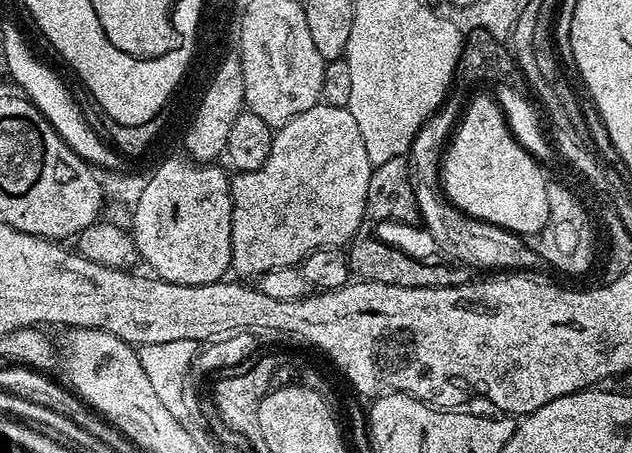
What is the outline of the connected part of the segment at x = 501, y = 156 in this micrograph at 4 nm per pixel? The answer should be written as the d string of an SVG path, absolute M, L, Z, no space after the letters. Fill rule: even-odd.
M491 95L476 96L468 104L460 125L456 128L456 137L451 137L442 157L442 188L447 199L461 213L469 212L469 217L495 224L498 228L506 228L517 234L537 234L541 232L548 220L550 199L547 196L549 181L544 180L544 172L536 157L521 146L508 129L508 119L500 105Z

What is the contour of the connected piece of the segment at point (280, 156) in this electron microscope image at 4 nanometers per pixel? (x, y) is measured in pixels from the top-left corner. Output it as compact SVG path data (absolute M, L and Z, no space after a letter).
M323 102L316 104L310 110L306 110L302 114L298 114L294 118L284 122L284 125L275 129L272 137L272 145L270 146L270 158L266 158L266 162L262 162L262 166L258 170L253 172L236 172L231 177L230 183L232 186L232 233L230 234L230 242L232 243L232 267L231 271L240 278L255 278L261 276L266 270L278 270L279 268L291 268L299 265L300 261L305 260L309 254L319 248L331 248L333 246L344 246L349 243L361 231L360 223L364 220L364 212L366 216L366 209L368 208L368 187L370 186L370 178L372 177L373 164L370 162L370 158L366 158L366 146L362 142L362 134L358 130L358 122L354 122L354 114L350 114L350 110L346 108L339 108L338 106L330 106Z

